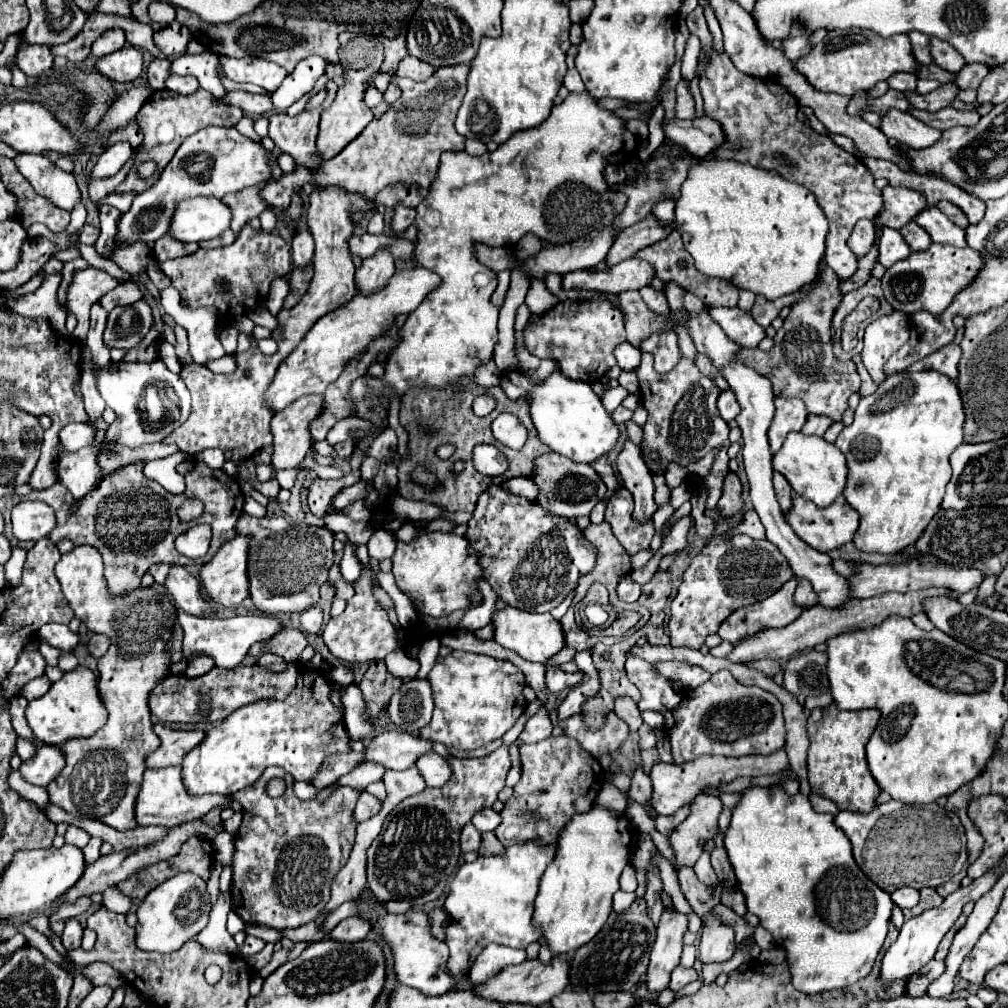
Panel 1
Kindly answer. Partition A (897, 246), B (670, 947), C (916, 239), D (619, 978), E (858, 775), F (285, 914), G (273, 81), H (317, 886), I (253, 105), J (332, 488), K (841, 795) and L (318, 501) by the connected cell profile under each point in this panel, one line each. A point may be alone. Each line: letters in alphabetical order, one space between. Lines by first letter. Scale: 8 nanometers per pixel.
A
B
C
D
E K
F H
G
I
J L

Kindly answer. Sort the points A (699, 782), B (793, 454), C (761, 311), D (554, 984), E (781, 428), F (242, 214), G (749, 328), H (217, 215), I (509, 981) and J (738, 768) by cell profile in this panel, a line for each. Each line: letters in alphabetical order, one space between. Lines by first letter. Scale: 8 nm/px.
A J
B
C
D I
E
F
G
H

